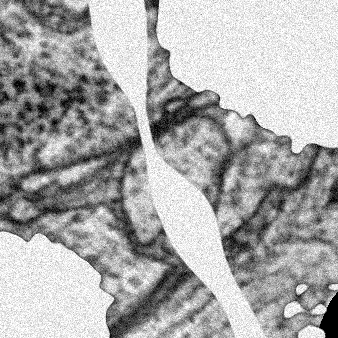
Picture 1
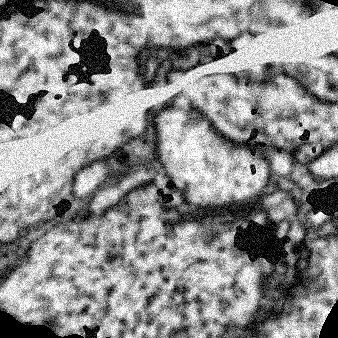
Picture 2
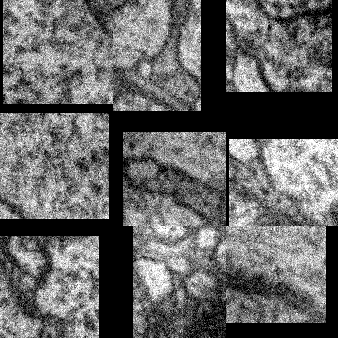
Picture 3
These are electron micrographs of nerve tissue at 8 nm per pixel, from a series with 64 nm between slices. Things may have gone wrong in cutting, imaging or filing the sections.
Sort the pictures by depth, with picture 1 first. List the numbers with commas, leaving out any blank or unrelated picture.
1, 2, 3

